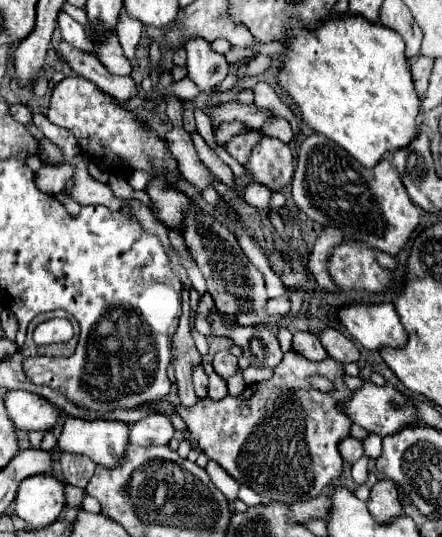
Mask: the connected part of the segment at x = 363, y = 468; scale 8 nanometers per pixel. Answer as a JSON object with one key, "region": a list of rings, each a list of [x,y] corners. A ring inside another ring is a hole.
{"region":[[[361,458],[359,462],[355,462],[353,464],[353,480],[355,480],[355,484],[365,484],[365,480],[367,480],[367,462]]]}

